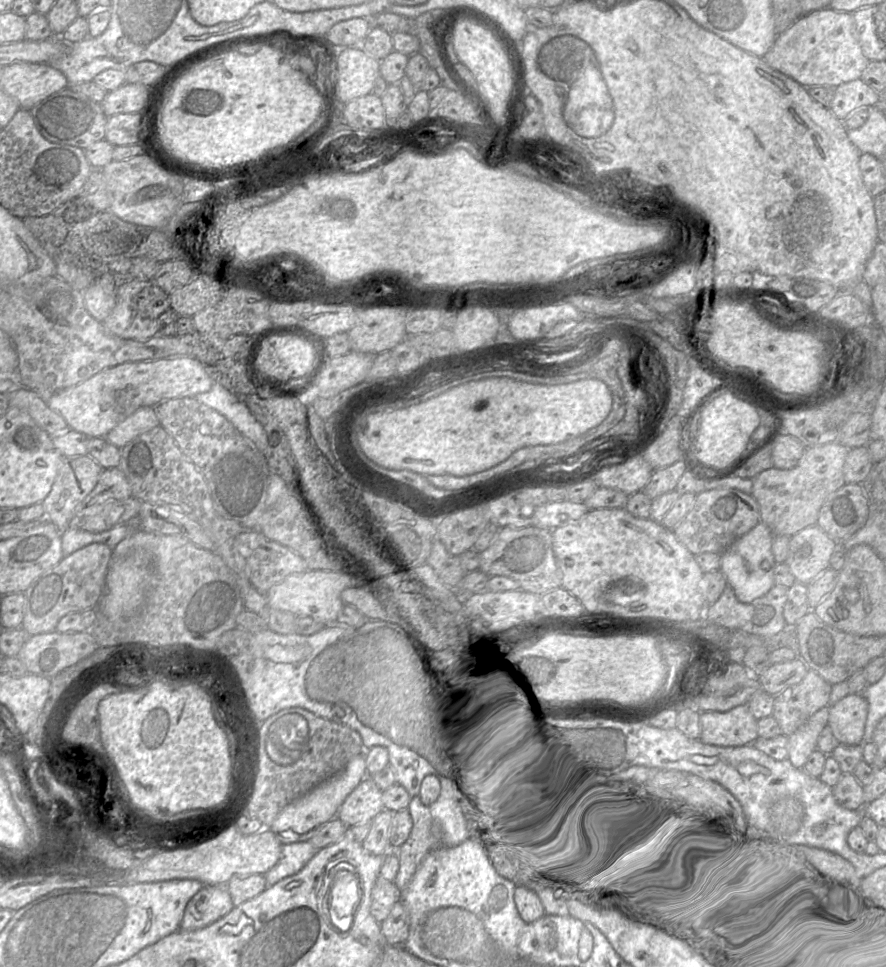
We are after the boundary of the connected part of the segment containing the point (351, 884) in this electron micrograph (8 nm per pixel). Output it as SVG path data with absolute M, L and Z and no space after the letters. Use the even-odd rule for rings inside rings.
M350 871L337 873L330 884L328 905L333 918L355 914L362 897L359 877Z

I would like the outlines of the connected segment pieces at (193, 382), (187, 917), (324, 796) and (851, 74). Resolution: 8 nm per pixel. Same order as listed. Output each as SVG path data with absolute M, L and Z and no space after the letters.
M189 358L121 364L54 393L46 404L64 419L69 430L86 438L104 438L117 424L140 408L201 394L205 391L205 371L208 367L211 366Z
M204 885L187 903L179 929L193 931L206 927L233 908L226 886Z
M360 754L350 760L343 770L288 804L274 819L270 831L282 845L309 841L324 824L337 816L347 796L366 776L365 756Z
M830 7L803 14L783 33L762 57L773 69L792 78L804 87L831 86L860 79L869 60L855 37L853 13L839 12Z

